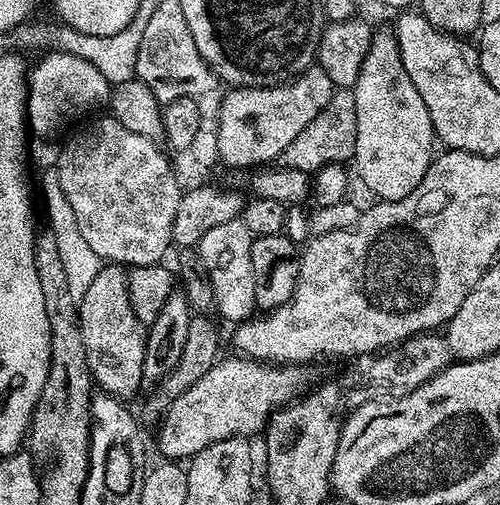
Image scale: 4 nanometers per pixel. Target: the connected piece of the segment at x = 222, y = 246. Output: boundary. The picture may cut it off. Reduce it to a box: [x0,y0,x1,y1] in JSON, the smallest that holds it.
[197,218,257,326]

